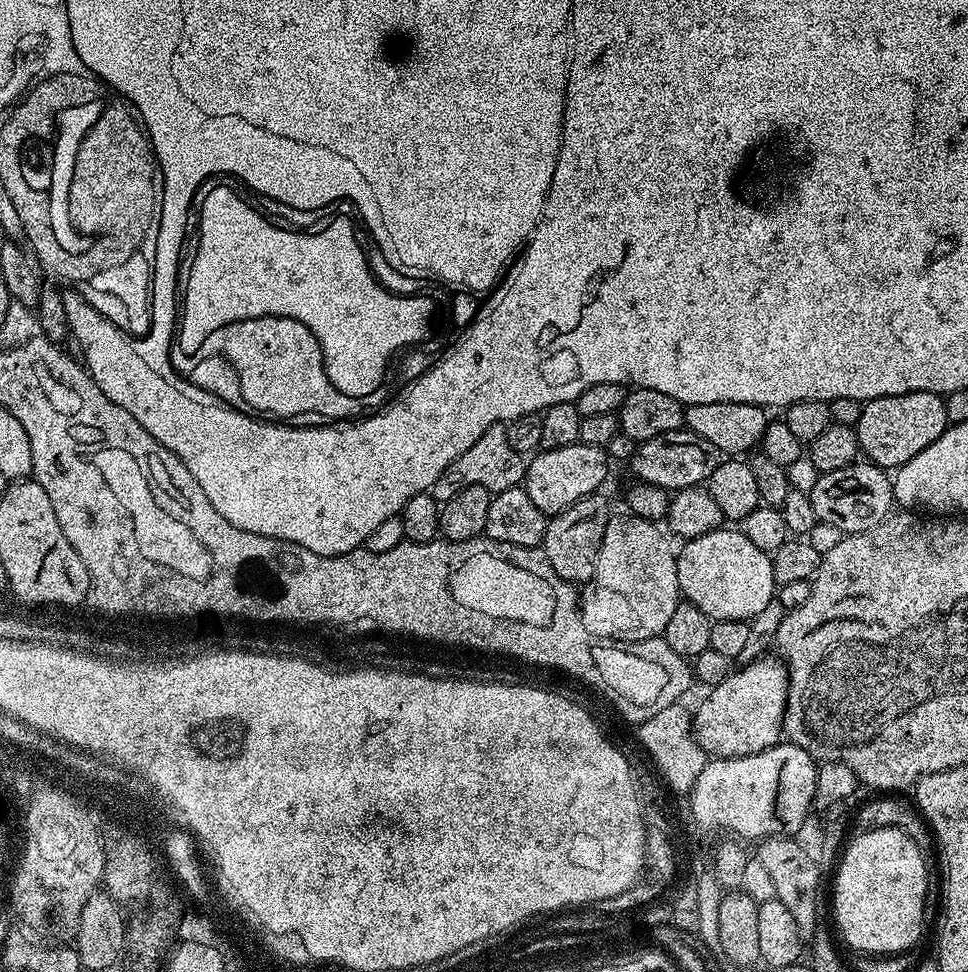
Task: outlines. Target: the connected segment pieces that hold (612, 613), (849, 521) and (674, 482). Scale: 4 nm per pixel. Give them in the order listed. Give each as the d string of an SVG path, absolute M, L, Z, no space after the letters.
M629 512L613 513L609 517L595 560L595 574L585 587L589 595L588 602L583 601L580 606L581 620L591 633L604 639L615 639L617 643L629 644L657 639L663 635L682 597L678 586L675 547L672 548L671 539L659 528L655 521L638 518Z
M857 462L842 470L823 473L810 497L817 521L837 528L840 534L870 530L887 520L894 508L889 473L871 462Z
M681 430L670 434L658 434L658 438L637 443L630 468L637 476L637 481L659 488L679 490L703 485L710 478L710 474L714 474L721 459L721 452L712 443L706 442L706 438L698 438L698 434Z

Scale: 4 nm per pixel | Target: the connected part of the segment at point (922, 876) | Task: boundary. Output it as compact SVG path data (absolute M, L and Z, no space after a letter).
M869 828L856 835L860 836L853 835L839 857L840 869L836 872L836 889L832 892L832 908L836 911L836 924L840 927L841 938L853 948L853 953L869 956L895 956L898 952L915 949L917 947L915 944L919 942L920 935L924 932L924 899L928 896L928 880L930 880L930 873L926 870L926 862L918 846L914 846L912 839L901 828Z

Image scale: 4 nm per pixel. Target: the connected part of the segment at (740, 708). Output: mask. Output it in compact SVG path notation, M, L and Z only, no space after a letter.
M765 654L749 665L737 667L709 692L712 693L694 708L692 717L692 731L709 757L753 756L781 743L788 669L775 655Z

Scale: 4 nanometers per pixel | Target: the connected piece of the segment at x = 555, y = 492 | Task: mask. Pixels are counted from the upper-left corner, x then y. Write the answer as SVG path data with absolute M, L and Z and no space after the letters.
M577 442L561 448L545 448L537 451L527 461L522 487L526 494L530 494L530 502L534 502L538 510L542 510L545 516L551 518L557 512L574 506L574 502L584 496L599 493L600 483L608 476L608 467L608 453L598 446Z

